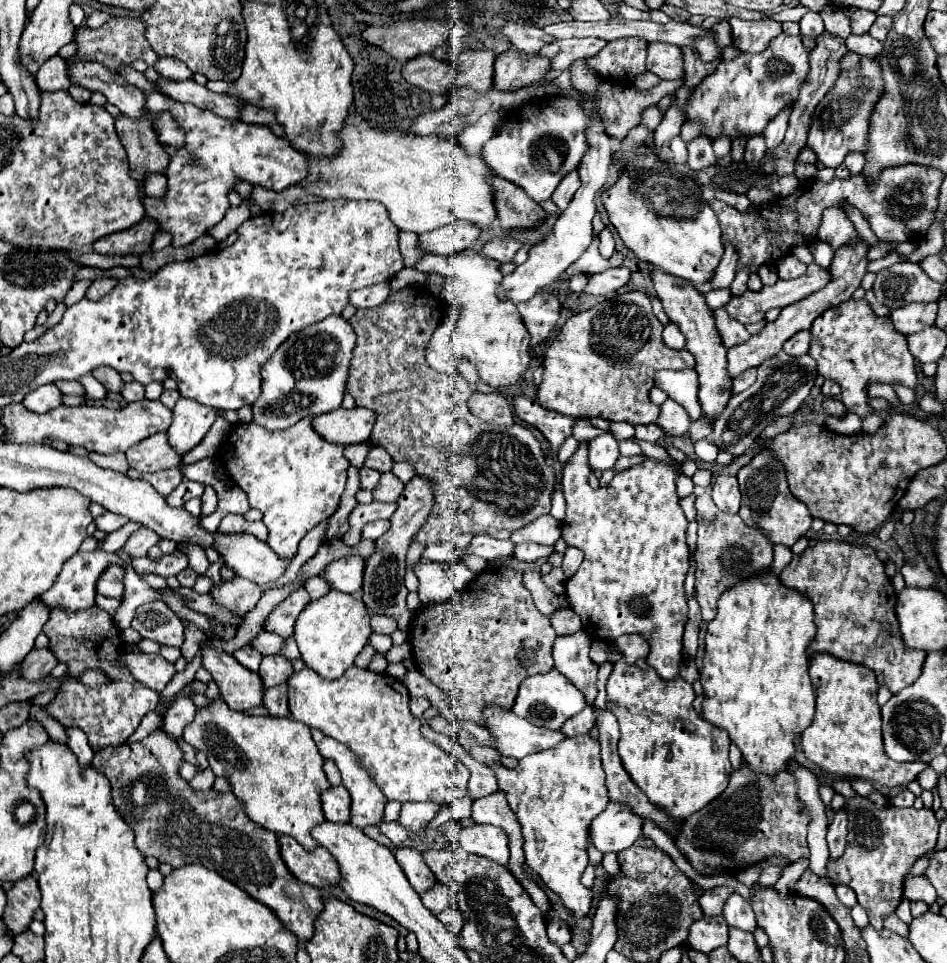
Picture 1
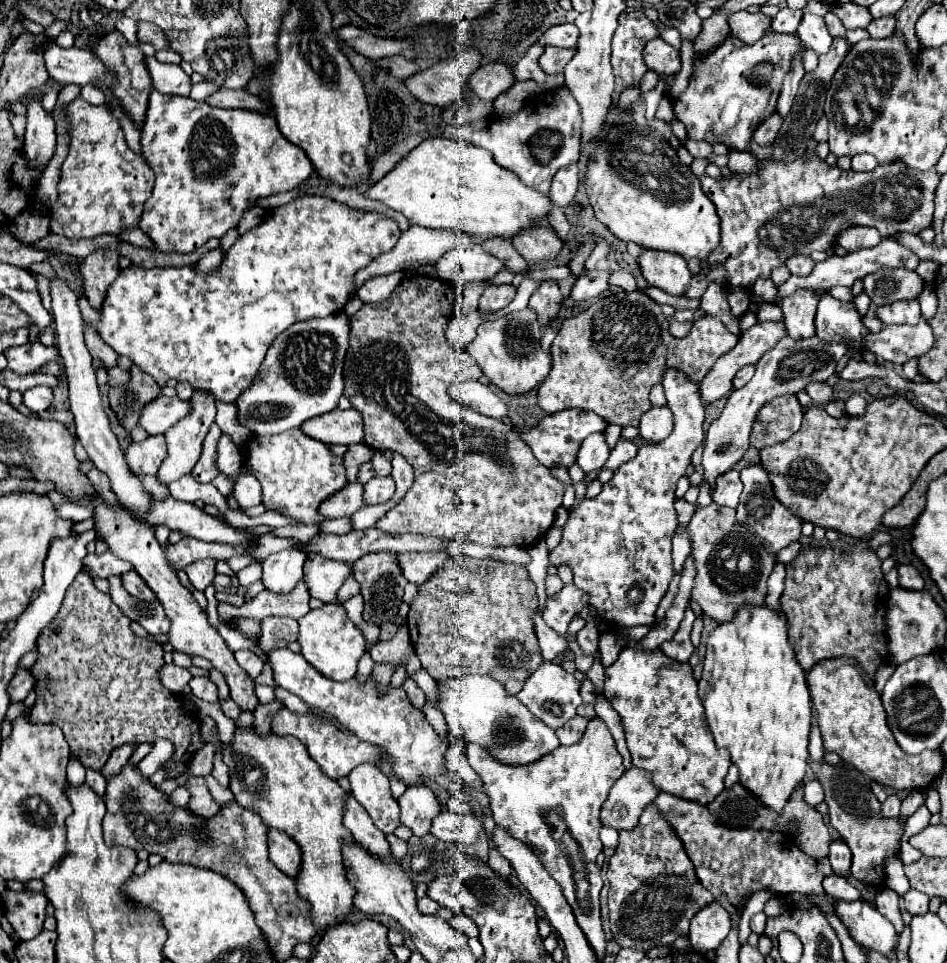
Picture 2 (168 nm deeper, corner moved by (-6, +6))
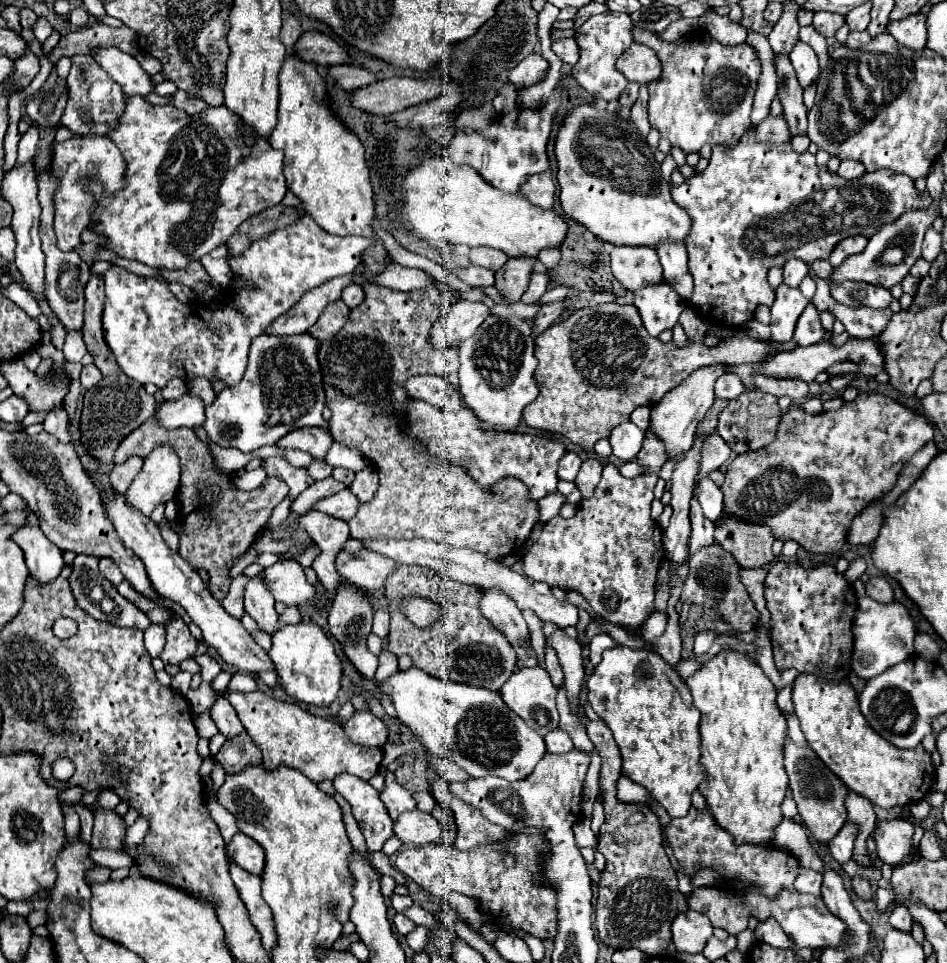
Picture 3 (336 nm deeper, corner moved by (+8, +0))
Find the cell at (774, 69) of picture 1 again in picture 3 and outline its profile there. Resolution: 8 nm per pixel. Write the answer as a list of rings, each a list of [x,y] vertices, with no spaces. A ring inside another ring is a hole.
[[[634,27],[634,39],[636,43],[648,45],[656,51],[660,63],[662,63],[662,75],[660,79],[652,81],[648,85],[650,99],[648,99],[648,113],[650,113],[650,125],[660,131],[664,139],[672,143],[672,147],[680,147],[684,153],[700,151],[702,145],[736,145],[744,131],[752,127],[750,113],[752,113],[752,101],[758,87],[760,77],[760,57],[758,51],[746,43],[728,47],[718,43],[714,37],[708,35],[704,29],[694,29],[682,39],[674,43],[660,41],[654,33]]]

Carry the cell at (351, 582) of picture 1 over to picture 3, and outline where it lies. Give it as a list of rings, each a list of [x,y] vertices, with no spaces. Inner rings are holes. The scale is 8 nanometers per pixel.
[[[278,561],[264,569],[264,579],[276,601],[286,605],[304,605],[314,599],[316,589],[306,579],[304,569],[298,561]]]

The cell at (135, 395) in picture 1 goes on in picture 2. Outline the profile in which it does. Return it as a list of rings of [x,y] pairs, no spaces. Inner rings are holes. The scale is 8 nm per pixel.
[[[110,367],[106,373],[108,373],[108,385],[124,385],[130,381],[128,371],[122,371],[120,367]]]

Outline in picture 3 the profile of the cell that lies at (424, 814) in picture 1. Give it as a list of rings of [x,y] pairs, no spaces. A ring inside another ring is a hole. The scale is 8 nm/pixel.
[[[381,767],[379,771],[385,778],[385,787],[384,791],[380,793],[380,799],[384,801],[384,805],[386,805],[392,821],[396,821],[400,813],[416,809],[416,801],[414,801],[412,793],[408,789],[404,789],[404,787],[398,785],[395,775],[388,771],[386,767]]]

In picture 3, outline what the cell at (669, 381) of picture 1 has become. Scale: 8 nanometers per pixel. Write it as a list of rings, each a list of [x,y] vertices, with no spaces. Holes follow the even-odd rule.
[[[646,431],[644,445],[636,457],[638,465],[642,465],[646,471],[634,479],[626,479],[620,475],[618,467],[614,463],[606,463],[602,471],[602,479],[596,485],[592,497],[582,499],[578,503],[578,511],[570,519],[562,519],[560,515],[552,517],[546,523],[546,529],[542,531],[540,539],[532,545],[532,549],[524,555],[524,573],[532,577],[534,581],[544,581],[550,587],[560,587],[562,591],[578,591],[594,613],[598,613],[602,619],[616,623],[626,629],[640,627],[646,617],[654,611],[654,583],[658,567],[664,559],[662,549],[662,529],[660,525],[650,517],[650,503],[654,501],[654,485],[658,481],[658,471],[668,459],[668,453],[664,451],[664,445],[654,439],[652,431]]]

